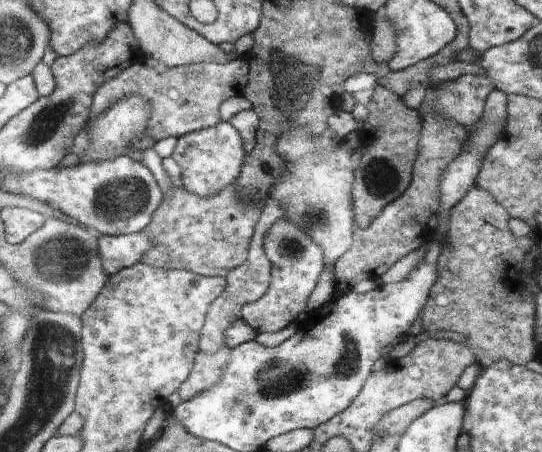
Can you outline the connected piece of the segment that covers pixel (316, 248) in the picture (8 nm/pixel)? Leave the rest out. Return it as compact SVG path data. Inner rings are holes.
M279 218L262 237L262 250L270 263L268 290L258 300L245 304L241 319L258 333L275 333L286 329L298 314L307 311L308 297L325 267L323 248L294 221Z

